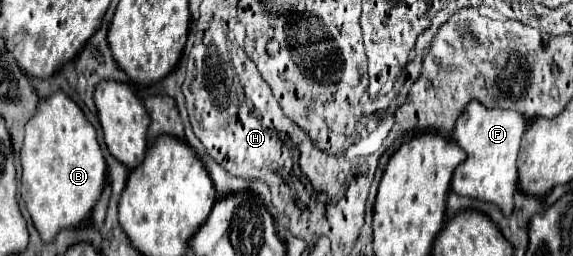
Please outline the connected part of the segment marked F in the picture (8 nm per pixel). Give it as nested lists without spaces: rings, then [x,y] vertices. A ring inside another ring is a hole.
[[[469,102],[453,128],[453,140],[467,154],[455,168],[451,190],[457,196],[477,198],[497,204],[505,216],[513,214],[513,196],[517,192],[517,152],[527,128],[525,116],[515,110],[489,110],[479,102]]]

